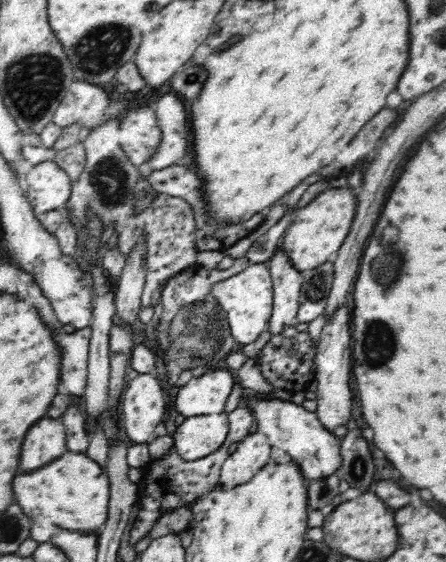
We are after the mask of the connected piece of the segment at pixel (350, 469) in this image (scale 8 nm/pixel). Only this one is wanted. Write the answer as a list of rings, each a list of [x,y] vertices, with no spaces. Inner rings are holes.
[[[351,429],[340,441],[342,467],[339,476],[349,483],[349,487],[365,493],[373,483],[373,455],[369,443],[361,437],[359,429]]]

